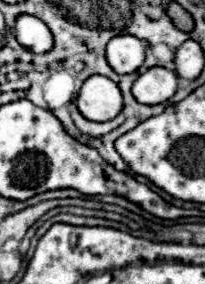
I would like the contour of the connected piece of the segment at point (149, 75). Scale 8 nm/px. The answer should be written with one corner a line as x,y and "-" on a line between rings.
149,68
133,82
133,96
141,104
161,104
177,92
177,72
167,68

